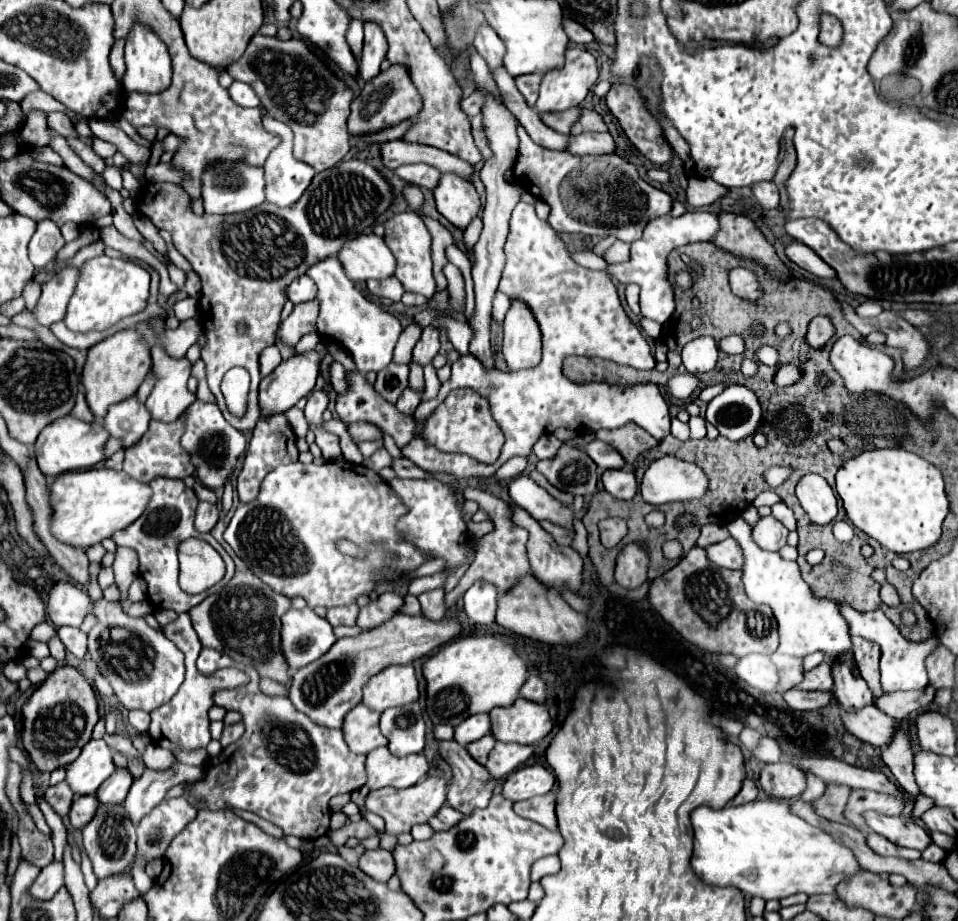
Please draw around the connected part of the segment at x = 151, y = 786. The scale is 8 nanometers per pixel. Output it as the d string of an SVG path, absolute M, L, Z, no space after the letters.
M174 763L166 771L154 771L154 769L144 767L144 773L132 783L128 791L128 799L124 799L124 807L130 813L134 825L138 825L140 819L146 813L150 813L150 809L166 797L168 789L184 781L194 783L202 777L204 777L202 767L192 767L192 765L182 765L182 763Z

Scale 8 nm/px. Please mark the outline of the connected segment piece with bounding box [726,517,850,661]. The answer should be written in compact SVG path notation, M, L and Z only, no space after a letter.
M738 517L726 527L730 535L744 549L742 581L746 587L746 595L756 603L770 605L770 609L774 611L774 617L778 621L778 633L780 633L778 653L806 657L808 653L822 651L832 661L844 655L844 651L850 649L850 635L848 635L848 625L840 615L836 603L830 599L820 599L812 595L808 583L800 577L800 569L796 561L784 561L778 553L764 551L762 547L758 547L758 543L754 543L752 539L750 523Z

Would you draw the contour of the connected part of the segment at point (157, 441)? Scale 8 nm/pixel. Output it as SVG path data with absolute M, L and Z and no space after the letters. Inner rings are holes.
M180 415L174 423L150 423L150 429L142 437L142 441L126 451L124 459L124 473L130 477L150 483L156 477L178 477L184 479L194 473L192 461L188 459L188 453L184 447L180 447L180 435L184 435L184 415Z

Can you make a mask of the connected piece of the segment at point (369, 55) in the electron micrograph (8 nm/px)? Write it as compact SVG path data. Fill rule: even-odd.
M364 23L364 51L360 61L362 81L370 81L380 73L380 63L386 59L388 43L384 33L374 23Z

